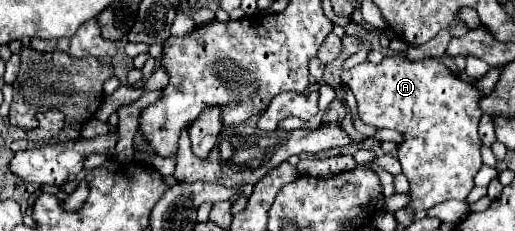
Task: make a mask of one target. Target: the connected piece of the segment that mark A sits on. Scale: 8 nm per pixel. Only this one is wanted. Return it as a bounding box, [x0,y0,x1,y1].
[341,55,483,211]

